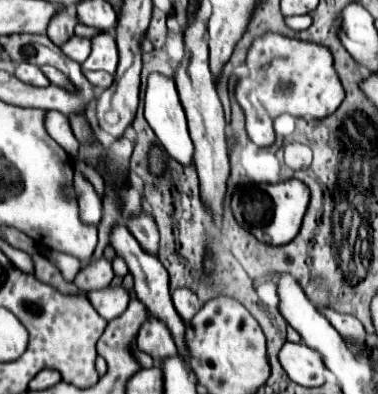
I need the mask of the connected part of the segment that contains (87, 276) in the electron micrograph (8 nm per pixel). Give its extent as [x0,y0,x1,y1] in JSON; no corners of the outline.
[75,257,115,291]

